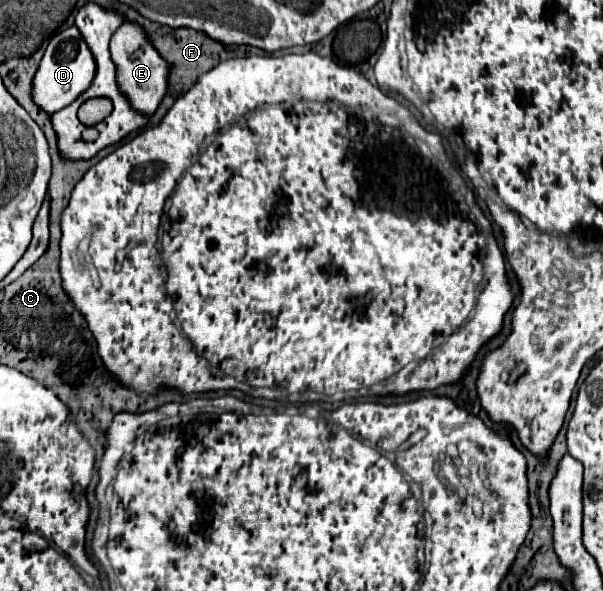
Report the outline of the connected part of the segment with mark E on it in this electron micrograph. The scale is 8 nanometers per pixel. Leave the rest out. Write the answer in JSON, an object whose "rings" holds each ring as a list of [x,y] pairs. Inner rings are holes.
{"rings":[[[125,20],[111,38],[111,58],[117,66],[117,82],[121,92],[131,100],[135,108],[139,108],[145,114],[151,114],[161,104],[163,96],[167,94],[167,76],[171,74],[171,64],[155,52],[155,46],[151,46],[151,40],[147,40],[147,32],[143,32],[141,24],[131,24]]]}

